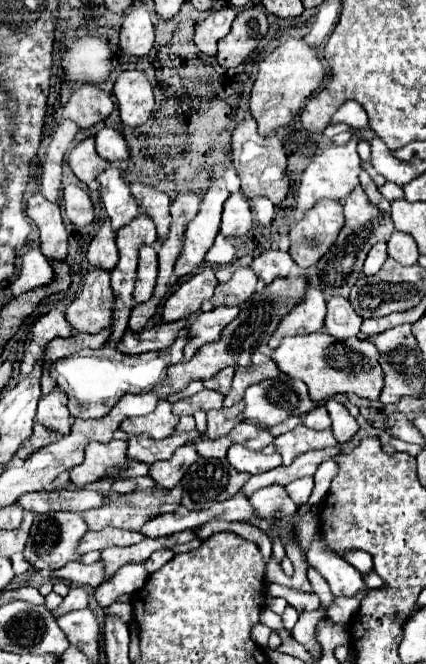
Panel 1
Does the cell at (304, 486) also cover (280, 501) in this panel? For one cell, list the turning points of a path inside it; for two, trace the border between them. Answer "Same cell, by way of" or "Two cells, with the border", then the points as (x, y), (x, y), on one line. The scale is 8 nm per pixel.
Two cells, with the border (285, 487), (288, 496), (290, 496), (290, 498), (294, 500), (294, 504), (296, 504), (296, 506), (299, 507)

